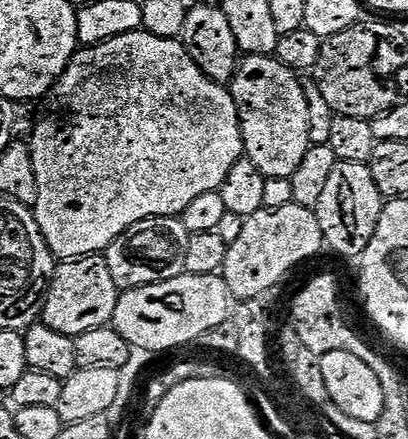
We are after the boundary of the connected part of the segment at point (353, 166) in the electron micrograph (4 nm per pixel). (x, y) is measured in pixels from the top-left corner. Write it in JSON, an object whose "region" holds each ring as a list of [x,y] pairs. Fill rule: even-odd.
{"region":[[[336,162],[333,175],[321,193],[321,202],[317,209],[323,243],[332,248],[339,256],[358,258],[363,255],[365,246],[373,238],[373,230],[377,230],[377,222],[383,213],[385,201],[377,190],[377,182],[373,182],[373,174],[366,164],[357,162]]]}

